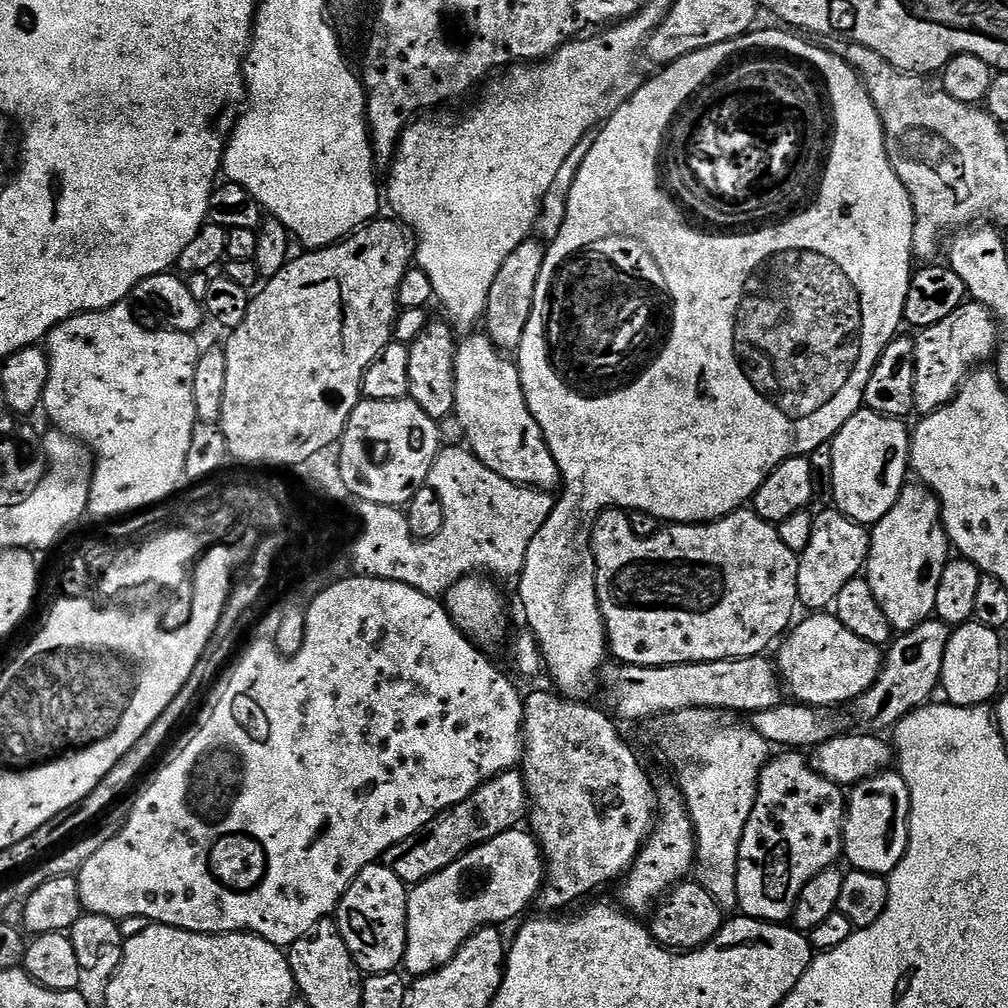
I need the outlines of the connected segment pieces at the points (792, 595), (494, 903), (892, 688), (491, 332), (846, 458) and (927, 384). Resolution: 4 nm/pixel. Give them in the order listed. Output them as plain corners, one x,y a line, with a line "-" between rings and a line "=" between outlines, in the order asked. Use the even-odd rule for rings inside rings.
608,508
596,520
596,525
592,527
592,556
596,560
596,593
598,594
598,602
602,610
602,618
604,619
604,629
608,631
608,647
613,657
621,664
637,664
643,668
665,668
668,664
697,664
698,662
714,662
715,660
741,660
742,658
750,658
767,653
768,647
772,643
775,645
789,631
790,625
793,623
792,615
798,609
798,566
800,565
798,554
794,550
790,550
790,546
786,546
786,542
782,542
780,537
780,529
777,525
772,524
768,520
763,520
755,510
741,510
732,512
729,516
724,516
720,520
711,520
708,524
668,524
661,532
656,532
653,536
636,536
636,532
632,529
632,524
627,520
625,513
619,508
=
514,827
508,832
498,834
485,844
464,852
457,860
450,862
446,870
438,870
438,874
426,878
422,883
411,885
408,894
408,937
402,965
403,971
409,977
425,976
450,962
450,958
454,958
456,951
472,937
476,929
504,926
507,920
520,915
523,917
523,912
528,907
533,907
536,897
540,895
540,887
546,879
544,853
540,851
540,843
531,831
520,831
519,827
=
933,618
923,620
914,630
899,633
887,645
878,678
851,705
852,716
860,727
857,729
868,734
883,733
883,728
895,729
903,716
909,716
915,708
924,707
935,697
932,696
935,692
937,695
949,635
949,625
=
536,238
524,240
502,262
502,270
494,278
494,286
490,286
490,298
486,302
486,310
482,321
486,334
492,339
495,348
499,348
505,354
512,354
517,351
526,334
526,322
530,322
530,314
534,310
534,298
540,291
544,265
544,254
546,248
539,244
=
861,410
836,431
832,446
834,504
855,524
875,526
898,502
910,476
910,428
903,419
=
965,302
950,318
934,322
934,326
919,329
916,341
916,369
914,370
915,411
929,416
956,397
960,385
983,360
993,359
998,343
998,329
992,311
985,304

